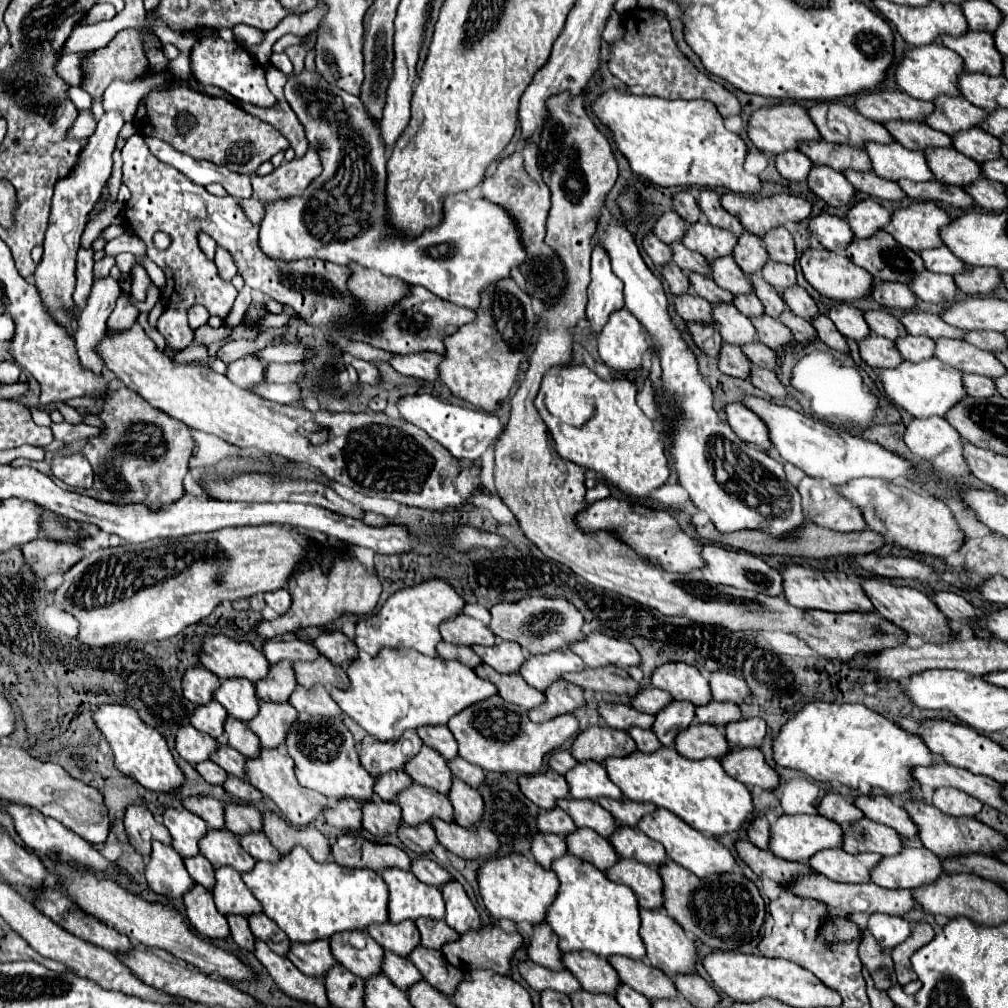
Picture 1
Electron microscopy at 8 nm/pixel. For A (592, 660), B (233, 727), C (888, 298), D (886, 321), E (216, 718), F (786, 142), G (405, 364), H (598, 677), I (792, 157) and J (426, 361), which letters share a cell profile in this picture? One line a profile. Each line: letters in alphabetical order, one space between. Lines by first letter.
A
B
C
D
E
F
G J
H
I

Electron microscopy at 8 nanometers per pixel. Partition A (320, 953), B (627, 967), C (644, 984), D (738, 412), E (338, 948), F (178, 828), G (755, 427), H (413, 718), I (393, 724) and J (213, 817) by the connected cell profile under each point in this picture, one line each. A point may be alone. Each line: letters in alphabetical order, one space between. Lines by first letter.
A
B C
D G
E
F
H I
J

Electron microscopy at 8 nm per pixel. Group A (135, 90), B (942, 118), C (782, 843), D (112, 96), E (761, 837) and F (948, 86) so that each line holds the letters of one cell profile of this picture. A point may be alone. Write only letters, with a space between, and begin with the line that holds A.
A D
B
C
E
F

